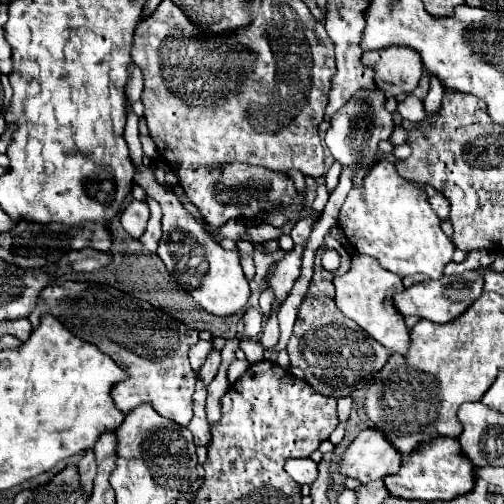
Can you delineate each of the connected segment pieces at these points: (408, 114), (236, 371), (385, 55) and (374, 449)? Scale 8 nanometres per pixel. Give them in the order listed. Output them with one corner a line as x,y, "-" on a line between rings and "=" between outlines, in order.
408,94
408,96
398,104
397,111
401,114
403,119
411,123
422,121
423,117
425,117
423,101
417,99
413,94
=
235,359
235,361
231,363
228,369
229,383
233,385
233,383
235,383
237,378
239,379
243,375
243,373
245,373
249,365
250,363
246,359
244,360
=
387,47
381,51
367,51
363,65
373,69
373,81
387,97
411,93
423,73
423,63
409,47
=
369,427
367,431
361,431
353,443
345,449
339,465
339,473
347,477
355,477
361,483
369,483
375,479
383,479
385,475
399,473
401,457
383,439
383,431

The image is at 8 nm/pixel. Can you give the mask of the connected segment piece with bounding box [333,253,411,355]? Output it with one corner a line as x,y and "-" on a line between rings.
355,253
351,257
351,269
345,275
335,277
333,285
335,285
335,305
345,317
353,319
361,329
365,329
375,341
379,341
389,351
399,355
405,355
409,351
411,341
409,329
405,327
403,317
397,315
397,311
393,309
393,295
403,291
401,277
383,271
383,267
375,263
375,259

